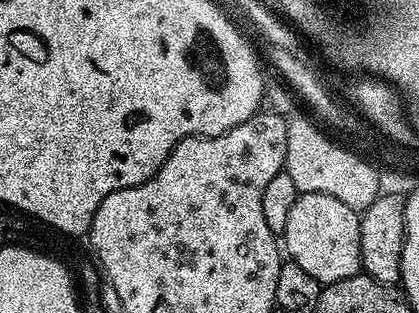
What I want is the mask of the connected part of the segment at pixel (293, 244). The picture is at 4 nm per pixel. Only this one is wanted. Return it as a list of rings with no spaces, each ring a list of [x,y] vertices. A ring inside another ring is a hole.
[[[300,194],[286,216],[282,246],[287,257],[321,284],[346,280],[361,273],[360,214],[342,200],[325,194]]]

